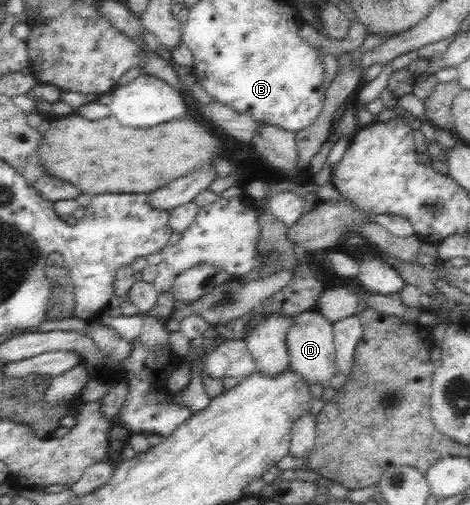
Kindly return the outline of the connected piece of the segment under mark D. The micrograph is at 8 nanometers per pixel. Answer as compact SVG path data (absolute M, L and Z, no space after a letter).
M317 310L293 315L293 324L287 332L285 343L289 347L290 367L293 371L303 375L309 385L321 385L324 390L331 388L331 378L338 372L331 321Z

